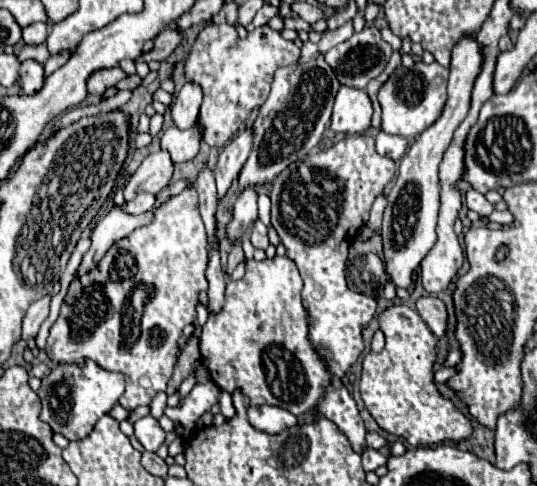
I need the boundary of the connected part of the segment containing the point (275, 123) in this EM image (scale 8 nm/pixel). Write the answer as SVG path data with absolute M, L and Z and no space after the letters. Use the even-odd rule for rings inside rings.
M353 22L343 24L337 30L327 30L319 44L305 42L301 48L301 60L297 64L279 68L271 86L271 94L265 104L259 108L257 118L253 120L253 148L239 172L239 188L259 188L271 184L279 172L283 172L291 162L297 162L301 156L307 156L323 136L327 122L331 120L331 108L339 82L333 78L333 72L327 74L327 64L323 54L339 42L345 42L353 36ZM309 68L309 74L307 74ZM311 70L317 70L311 74Z

